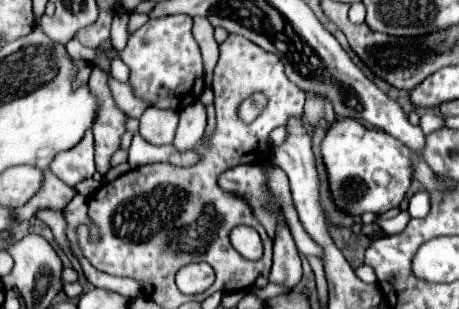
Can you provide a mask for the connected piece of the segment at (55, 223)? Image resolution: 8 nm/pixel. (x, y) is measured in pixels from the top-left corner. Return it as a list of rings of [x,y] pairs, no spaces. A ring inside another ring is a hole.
[[[44,209],[44,211],[36,213],[36,217],[38,217],[38,219],[42,219],[42,221],[52,229],[54,239],[56,239],[56,243],[60,245],[60,249],[64,249],[66,253],[70,253],[70,255],[74,257],[72,247],[70,247],[70,241],[68,241],[68,237],[66,237],[66,219],[64,219],[64,215],[62,215],[60,211]]]

